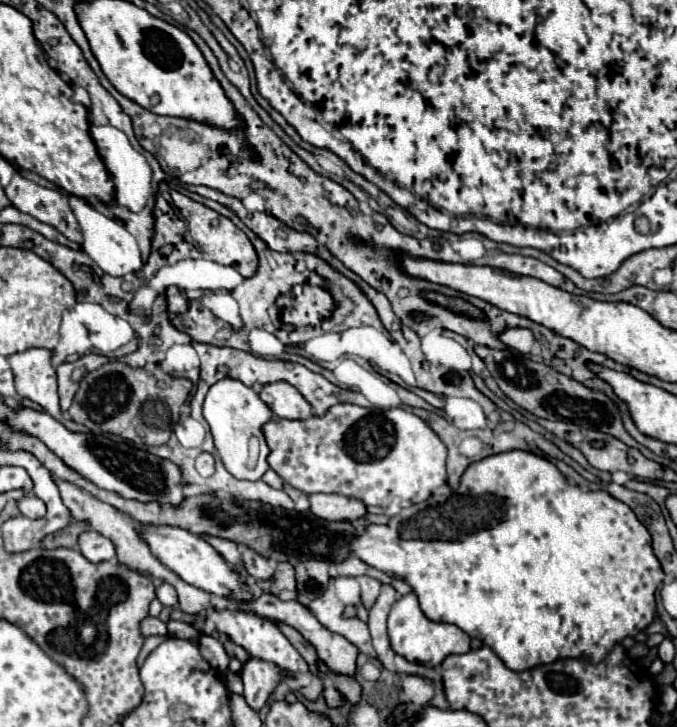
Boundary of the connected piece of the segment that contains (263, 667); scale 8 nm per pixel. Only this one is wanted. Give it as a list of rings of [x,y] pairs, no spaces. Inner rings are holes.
[[[249,659],[243,665],[243,697],[247,701],[247,705],[253,711],[261,711],[261,707],[267,703],[267,697],[271,695],[271,691],[277,687],[277,683],[281,679],[285,679],[287,675],[273,663],[261,661],[261,659]]]

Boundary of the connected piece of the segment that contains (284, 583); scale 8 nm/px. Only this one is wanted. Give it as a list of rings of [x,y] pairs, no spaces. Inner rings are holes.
[[[279,563],[273,575],[273,593],[281,593],[281,591],[295,591],[297,589],[297,581],[295,581],[295,569],[289,563]]]

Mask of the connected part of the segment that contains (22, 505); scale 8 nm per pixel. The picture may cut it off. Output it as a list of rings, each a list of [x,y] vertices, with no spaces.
[[[25,495],[19,501],[19,509],[27,519],[41,519],[45,515],[45,503],[35,495]]]

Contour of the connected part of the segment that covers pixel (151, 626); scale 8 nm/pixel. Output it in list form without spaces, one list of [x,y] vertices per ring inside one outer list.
[[[147,615],[145,621],[141,621],[141,635],[151,637],[151,635],[167,635],[167,625],[159,621],[157,617]]]

